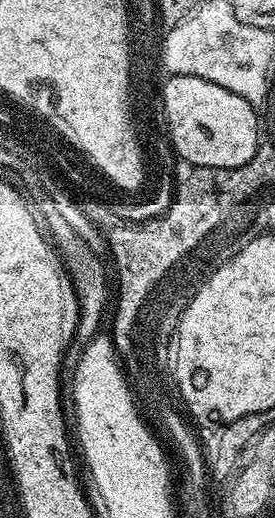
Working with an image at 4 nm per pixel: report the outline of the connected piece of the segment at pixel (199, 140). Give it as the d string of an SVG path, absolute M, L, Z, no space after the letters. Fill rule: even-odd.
M170 75L162 85L162 100L168 117L168 129L179 160L187 159L191 168L198 166L236 167L256 153L259 112L244 97L228 93L212 81L187 75Z

